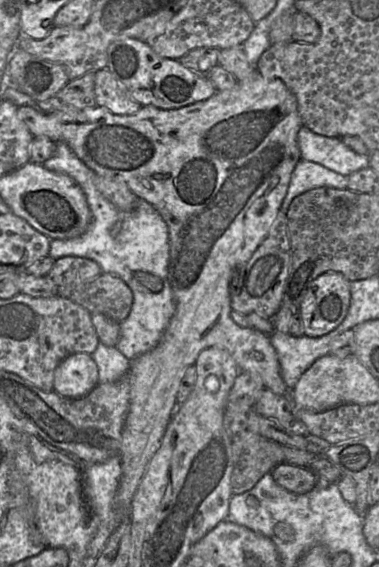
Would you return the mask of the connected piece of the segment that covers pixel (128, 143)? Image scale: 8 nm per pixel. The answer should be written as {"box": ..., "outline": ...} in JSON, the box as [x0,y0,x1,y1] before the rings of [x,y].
{"box":[18,69,303,524],"outline":[[[255,69],[252,76],[246,80],[237,81],[236,86],[232,89],[217,91],[207,100],[199,101],[178,109],[160,109],[153,105],[148,105],[141,106],[135,114],[118,115],[112,113],[107,108],[98,105],[84,109],[72,108],[68,110],[55,111],[38,111],[31,106],[19,106],[18,116],[34,137],[45,136],[56,143],[64,142],[95,174],[126,183],[133,193],[158,211],[168,228],[168,278],[175,301],[175,312],[168,327],[164,331],[160,342],[150,351],[133,359],[129,369],[129,380],[131,386],[130,404],[121,438],[121,477],[115,498],[115,511],[117,514],[117,524],[120,521],[130,522],[130,505],[132,499],[146,472],[150,460],[160,447],[167,426],[177,408],[177,392],[181,380],[187,368],[195,364],[199,354],[203,350],[211,347],[226,350],[235,360],[240,372],[249,372],[260,376],[265,390],[269,390],[278,395],[284,395],[290,390],[287,388],[282,379],[277,353],[270,342],[269,335],[252,328],[240,327],[232,319],[231,313],[233,310],[230,302],[229,284],[232,272],[252,257],[253,253],[268,235],[268,232],[280,211],[283,200],[288,191],[292,172],[297,163],[301,160],[297,137],[300,129],[303,127],[302,119],[298,112],[296,98],[286,85],[279,79],[268,79],[261,76],[255,71]]]}

